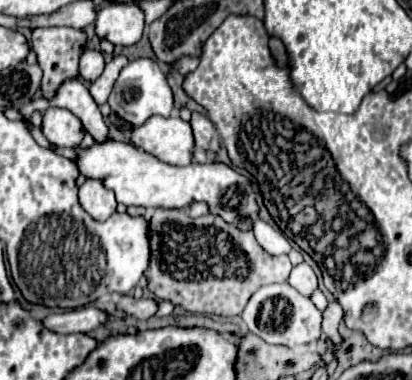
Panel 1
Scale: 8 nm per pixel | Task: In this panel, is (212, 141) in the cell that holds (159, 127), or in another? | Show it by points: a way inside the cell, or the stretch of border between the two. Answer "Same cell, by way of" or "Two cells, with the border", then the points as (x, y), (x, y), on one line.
Two cells, with the border (189, 121), (193, 130), (195, 146)

